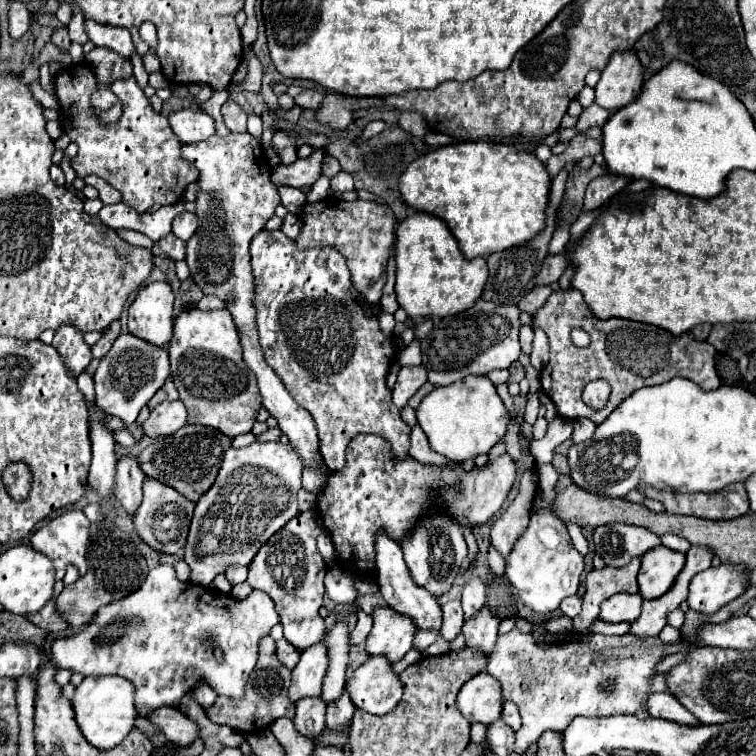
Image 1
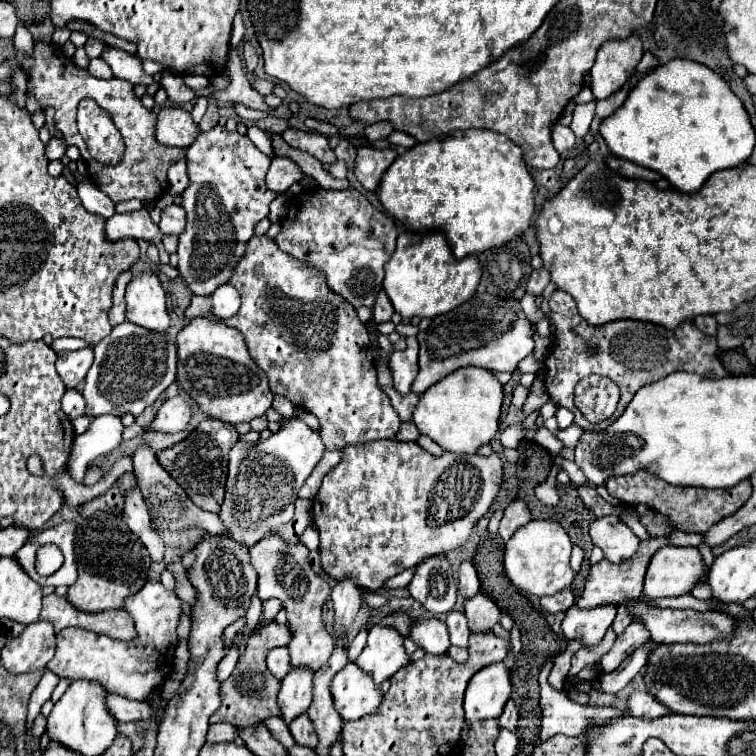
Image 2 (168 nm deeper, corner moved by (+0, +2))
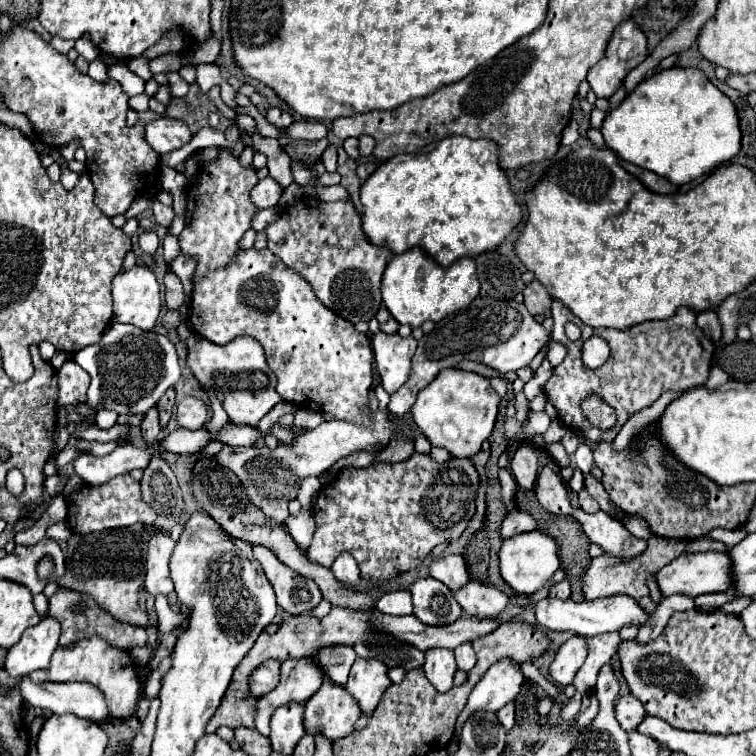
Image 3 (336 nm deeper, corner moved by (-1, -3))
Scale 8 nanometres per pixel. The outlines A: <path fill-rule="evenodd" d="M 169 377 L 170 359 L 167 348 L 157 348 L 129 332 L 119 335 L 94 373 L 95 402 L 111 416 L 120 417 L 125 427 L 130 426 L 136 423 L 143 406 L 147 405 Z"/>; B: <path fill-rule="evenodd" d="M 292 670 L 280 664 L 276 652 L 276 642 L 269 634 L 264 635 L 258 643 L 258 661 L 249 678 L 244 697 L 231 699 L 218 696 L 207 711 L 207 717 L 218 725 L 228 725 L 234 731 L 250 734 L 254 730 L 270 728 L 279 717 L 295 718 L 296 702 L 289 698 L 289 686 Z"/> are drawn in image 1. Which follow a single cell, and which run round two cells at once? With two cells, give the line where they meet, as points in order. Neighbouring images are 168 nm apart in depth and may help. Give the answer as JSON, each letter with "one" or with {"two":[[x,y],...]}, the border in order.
{"A":"one","B":"one"}

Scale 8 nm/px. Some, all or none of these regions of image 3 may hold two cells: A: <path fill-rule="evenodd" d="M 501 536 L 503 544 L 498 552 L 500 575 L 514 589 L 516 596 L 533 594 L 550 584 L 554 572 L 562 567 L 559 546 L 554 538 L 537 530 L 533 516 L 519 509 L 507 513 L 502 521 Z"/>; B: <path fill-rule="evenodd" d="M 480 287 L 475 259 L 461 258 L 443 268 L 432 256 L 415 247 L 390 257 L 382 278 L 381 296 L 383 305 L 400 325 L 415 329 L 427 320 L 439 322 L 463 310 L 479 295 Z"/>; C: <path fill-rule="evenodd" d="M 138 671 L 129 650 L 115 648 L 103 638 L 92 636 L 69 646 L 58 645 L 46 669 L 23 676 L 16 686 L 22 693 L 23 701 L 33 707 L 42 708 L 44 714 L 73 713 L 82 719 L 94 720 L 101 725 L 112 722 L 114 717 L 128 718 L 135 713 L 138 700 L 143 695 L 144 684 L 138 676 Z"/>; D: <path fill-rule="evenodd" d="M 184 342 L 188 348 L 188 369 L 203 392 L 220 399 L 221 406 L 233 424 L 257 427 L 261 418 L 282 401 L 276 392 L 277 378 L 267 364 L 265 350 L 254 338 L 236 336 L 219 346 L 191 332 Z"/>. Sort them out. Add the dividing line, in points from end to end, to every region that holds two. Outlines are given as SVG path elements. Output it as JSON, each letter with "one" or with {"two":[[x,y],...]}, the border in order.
{"A":{"two":[[536,529],[517,533],[503,539]]},"B":"one","C":{"two":[[28,677],[37,682],[76,680],[92,683],[105,697],[113,717]]},"D":"one"}

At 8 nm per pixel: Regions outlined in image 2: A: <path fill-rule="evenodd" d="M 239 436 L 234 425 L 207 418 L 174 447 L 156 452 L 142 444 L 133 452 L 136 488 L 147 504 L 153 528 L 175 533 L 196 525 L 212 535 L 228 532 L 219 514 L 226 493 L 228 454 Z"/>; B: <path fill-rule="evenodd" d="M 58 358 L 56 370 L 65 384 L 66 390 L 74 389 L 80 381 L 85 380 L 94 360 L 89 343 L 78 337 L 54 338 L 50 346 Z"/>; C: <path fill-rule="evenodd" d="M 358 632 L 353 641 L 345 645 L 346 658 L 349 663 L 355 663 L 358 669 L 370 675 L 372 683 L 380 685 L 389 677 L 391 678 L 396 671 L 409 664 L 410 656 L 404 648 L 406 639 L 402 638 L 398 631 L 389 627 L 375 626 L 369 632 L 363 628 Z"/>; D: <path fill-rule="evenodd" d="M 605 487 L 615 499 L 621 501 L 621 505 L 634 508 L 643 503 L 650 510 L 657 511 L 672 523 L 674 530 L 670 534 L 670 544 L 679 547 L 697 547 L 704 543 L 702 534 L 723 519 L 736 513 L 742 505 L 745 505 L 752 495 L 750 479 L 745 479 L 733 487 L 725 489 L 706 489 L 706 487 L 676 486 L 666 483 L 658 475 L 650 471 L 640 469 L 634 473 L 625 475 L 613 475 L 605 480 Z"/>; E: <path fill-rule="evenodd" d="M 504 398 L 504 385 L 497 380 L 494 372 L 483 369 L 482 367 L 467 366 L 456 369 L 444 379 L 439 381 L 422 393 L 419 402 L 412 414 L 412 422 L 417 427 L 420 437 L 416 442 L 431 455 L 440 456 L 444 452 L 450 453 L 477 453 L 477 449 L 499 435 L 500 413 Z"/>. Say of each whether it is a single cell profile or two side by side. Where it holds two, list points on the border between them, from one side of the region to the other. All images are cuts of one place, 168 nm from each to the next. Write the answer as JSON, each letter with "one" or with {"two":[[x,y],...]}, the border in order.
{"A":{"two":[[157,452],[157,459],[160,464],[184,492],[203,510],[218,514]]},"B":{"two":[[88,348],[61,350],[57,353]]},"C":{"two":[[368,632],[366,643],[355,663]]},"D":{"two":[[674,530],[699,532],[701,534]]},"E":{"two":[[420,436],[429,436],[444,451]]}}

